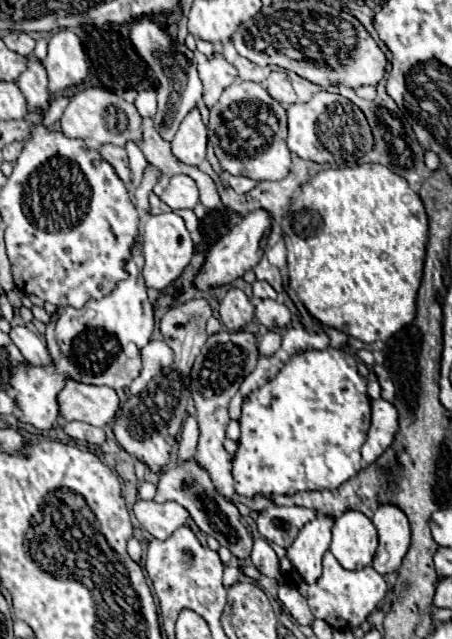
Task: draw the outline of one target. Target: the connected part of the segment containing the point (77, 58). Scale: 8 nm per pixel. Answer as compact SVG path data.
M61 29L51 35L49 53L43 65L49 75L49 95L73 85L81 85L89 71L81 39L69 29Z

